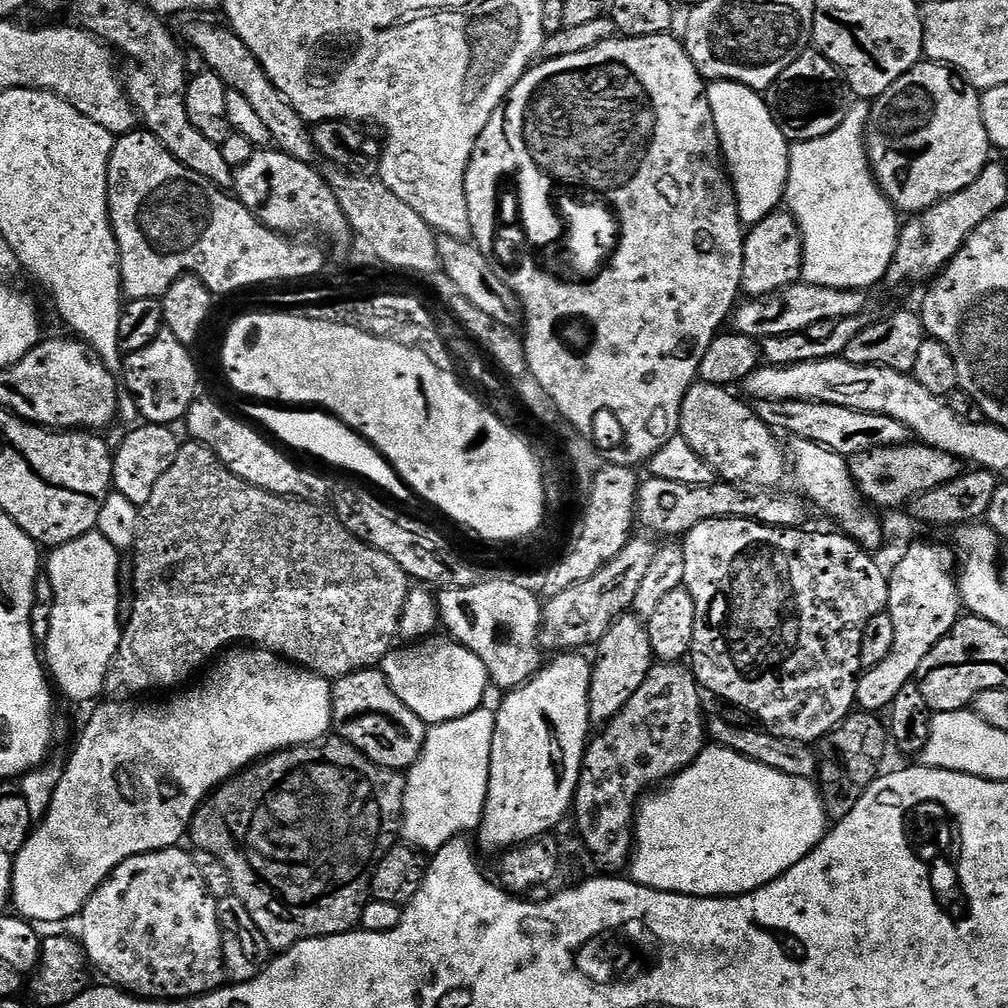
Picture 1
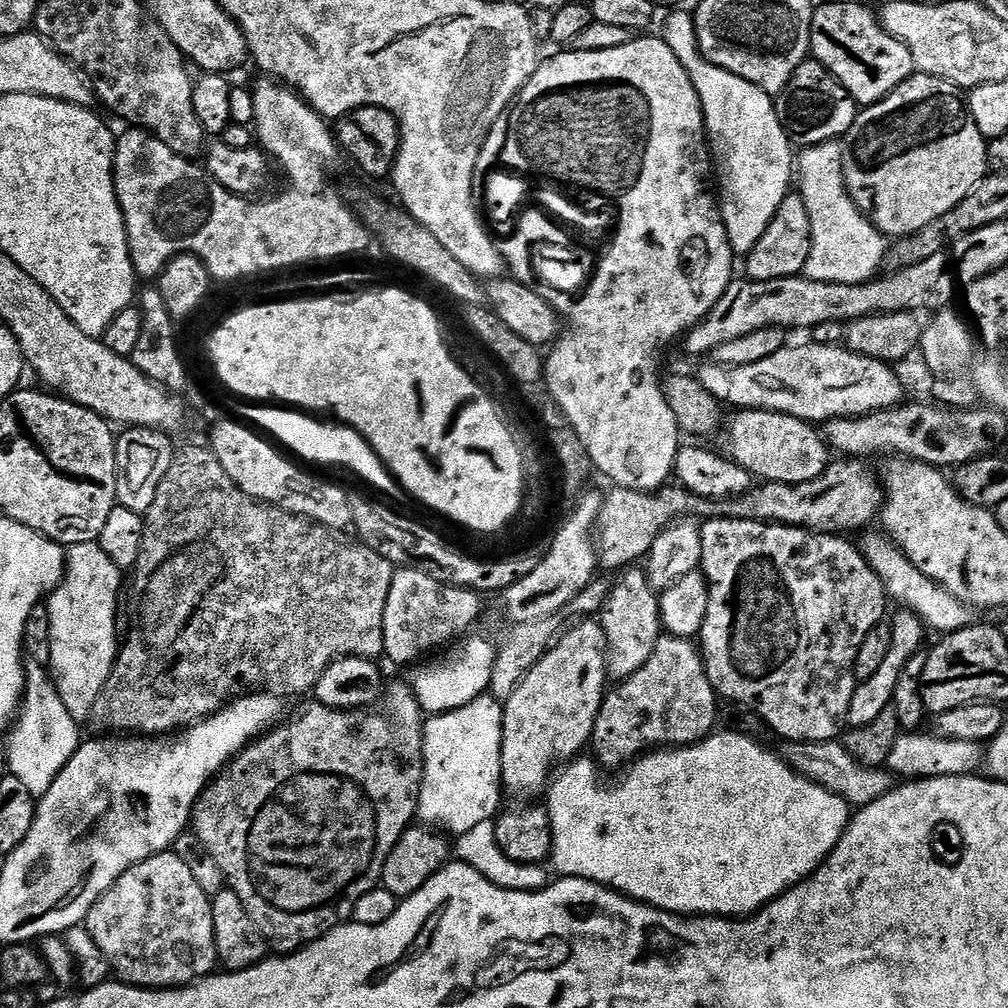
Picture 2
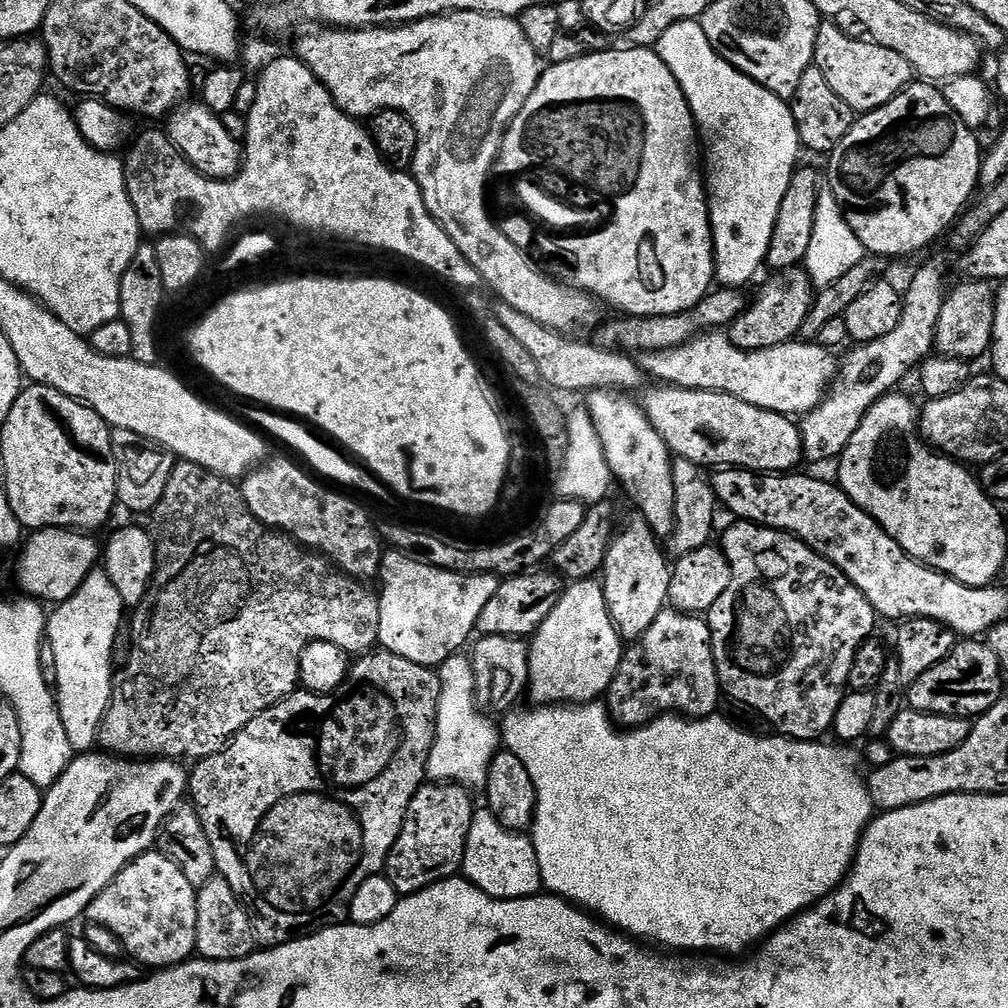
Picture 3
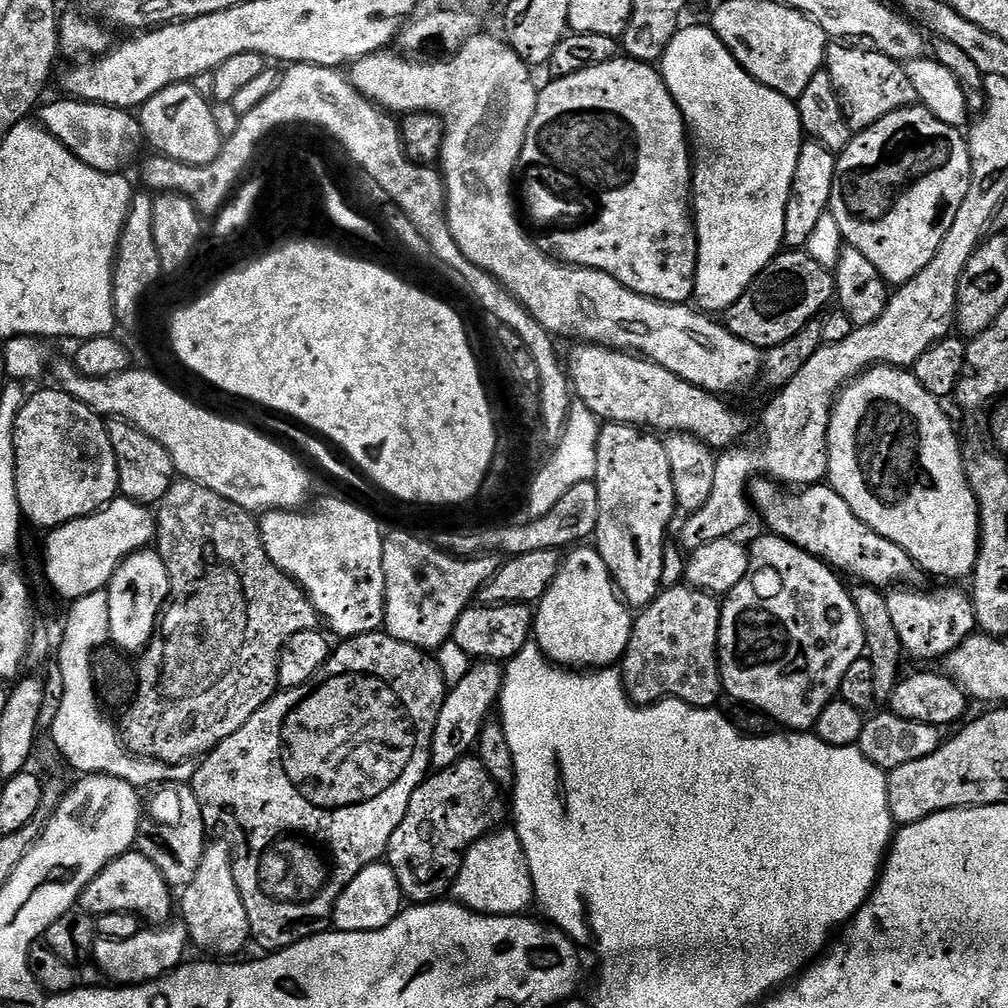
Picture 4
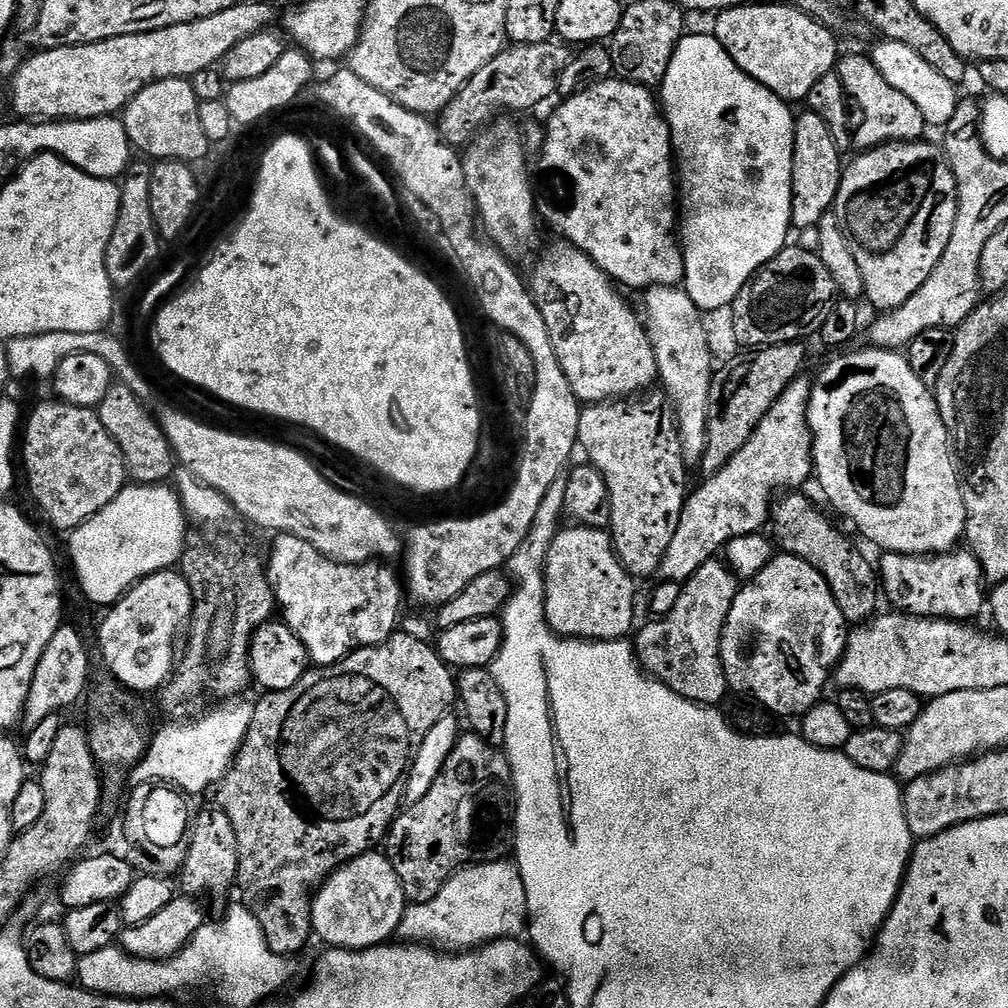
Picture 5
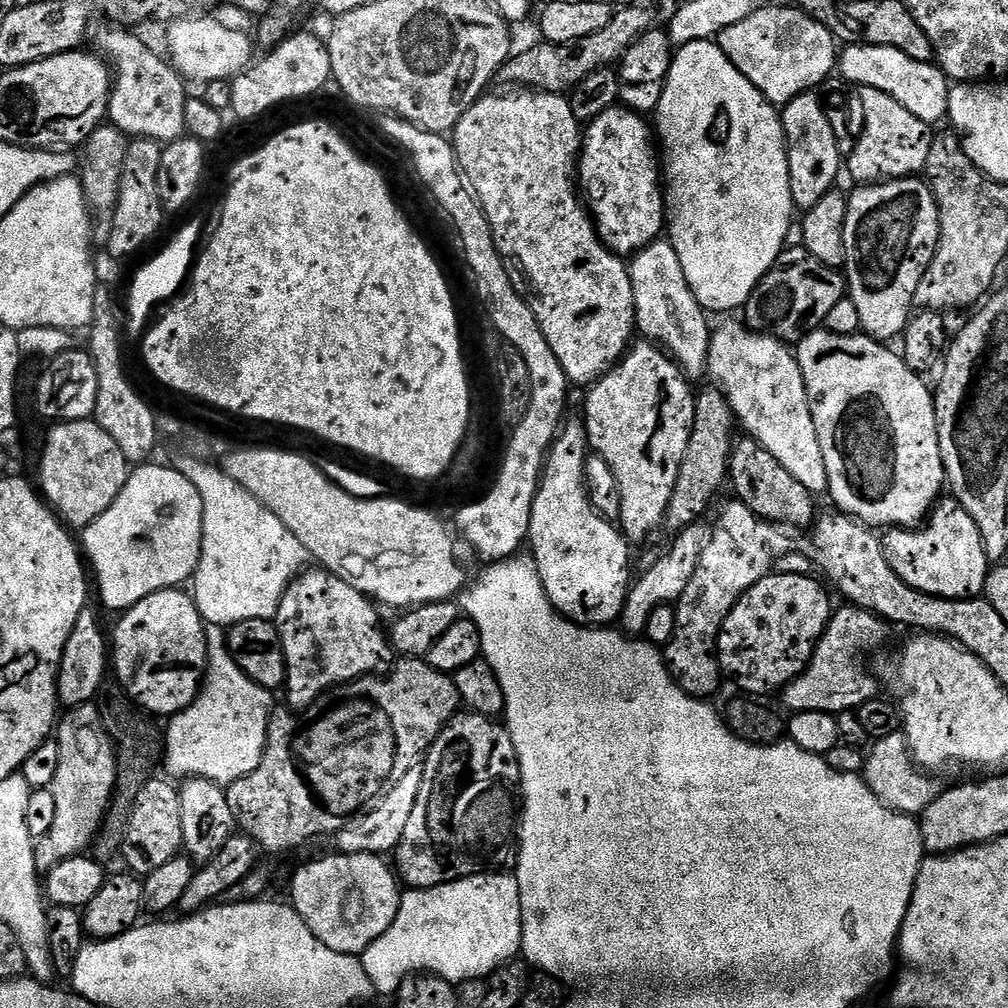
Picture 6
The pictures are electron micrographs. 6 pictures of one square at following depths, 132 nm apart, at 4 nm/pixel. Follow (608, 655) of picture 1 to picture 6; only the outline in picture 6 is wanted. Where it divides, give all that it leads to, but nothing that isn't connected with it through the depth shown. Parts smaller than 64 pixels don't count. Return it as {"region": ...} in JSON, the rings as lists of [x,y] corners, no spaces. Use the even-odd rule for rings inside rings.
{"region":[[[655,343],[638,344],[629,347],[620,362],[587,389],[582,415],[589,449],[606,458],[618,478],[622,494],[618,527],[632,542],[646,539],[663,525],[696,409],[696,392],[675,360]]]}

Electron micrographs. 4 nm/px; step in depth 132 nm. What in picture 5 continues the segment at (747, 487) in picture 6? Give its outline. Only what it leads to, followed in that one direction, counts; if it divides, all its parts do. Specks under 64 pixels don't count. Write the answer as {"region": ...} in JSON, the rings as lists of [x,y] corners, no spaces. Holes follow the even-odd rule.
{"region":[[[792,490],[787,494],[781,495],[779,499],[771,505],[770,529],[772,528],[773,532],[771,532],[771,535],[774,537],[779,551],[789,556],[802,558],[802,562],[810,562],[810,566],[814,566],[814,570],[818,570],[818,574],[822,574],[822,578],[826,578],[826,582],[834,594],[834,602],[838,602],[838,608],[842,610],[842,614],[848,621],[871,621],[873,617],[877,615],[878,609],[876,609],[876,607],[879,606],[880,600],[882,604],[882,585],[873,561],[871,564],[871,562],[812,505],[811,498],[803,496],[804,494],[803,491]]]}

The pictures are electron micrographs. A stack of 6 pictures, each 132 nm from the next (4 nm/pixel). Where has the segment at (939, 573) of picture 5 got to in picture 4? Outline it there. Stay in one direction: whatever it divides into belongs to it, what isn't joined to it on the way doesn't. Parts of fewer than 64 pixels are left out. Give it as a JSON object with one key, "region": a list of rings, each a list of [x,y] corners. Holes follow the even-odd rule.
{"region":[[[896,586],[887,593],[890,614],[898,630],[904,652],[916,660],[943,661],[977,631],[972,597],[960,586],[944,586],[933,592],[916,592],[912,586]]]}

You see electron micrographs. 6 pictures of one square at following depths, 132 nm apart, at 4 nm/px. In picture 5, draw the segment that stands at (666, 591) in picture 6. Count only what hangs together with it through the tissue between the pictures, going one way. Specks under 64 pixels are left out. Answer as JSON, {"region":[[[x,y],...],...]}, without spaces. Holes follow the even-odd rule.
{"region":[[[801,374],[786,386],[762,422],[758,422],[746,446],[742,446],[718,474],[707,477],[703,481],[705,484],[685,499],[678,530],[674,538],[670,538],[670,547],[660,563],[661,581],[683,585],[704,563],[723,553],[732,539],[759,533],[769,523],[770,505],[774,500],[772,492],[800,490],[807,480],[813,479],[812,431],[808,425],[812,380],[806,377]]]}

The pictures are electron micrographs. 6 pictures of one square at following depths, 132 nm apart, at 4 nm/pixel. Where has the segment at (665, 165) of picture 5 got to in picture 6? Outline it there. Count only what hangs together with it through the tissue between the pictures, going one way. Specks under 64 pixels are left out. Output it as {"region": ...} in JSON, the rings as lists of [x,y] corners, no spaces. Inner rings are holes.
{"region":[[[617,106],[587,121],[582,132],[578,188],[600,240],[621,258],[631,258],[661,239],[666,228],[662,164],[649,121],[644,120],[641,113]]]}

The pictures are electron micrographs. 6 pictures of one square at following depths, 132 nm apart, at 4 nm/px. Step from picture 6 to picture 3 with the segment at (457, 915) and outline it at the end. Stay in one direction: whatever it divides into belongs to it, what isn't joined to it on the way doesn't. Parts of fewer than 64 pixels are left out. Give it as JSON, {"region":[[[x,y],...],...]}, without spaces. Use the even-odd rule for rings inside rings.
{"region":[[[487,810],[473,811],[470,834],[466,838],[462,876],[499,900],[534,896],[544,888],[531,835],[502,826],[502,822],[498,822],[498,818]]]}

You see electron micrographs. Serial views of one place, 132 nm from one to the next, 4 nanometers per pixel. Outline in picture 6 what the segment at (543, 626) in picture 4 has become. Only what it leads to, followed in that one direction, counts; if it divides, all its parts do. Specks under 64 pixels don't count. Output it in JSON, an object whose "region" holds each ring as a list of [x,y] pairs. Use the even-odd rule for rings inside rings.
{"region":[[[569,419],[552,444],[548,458],[544,461],[544,474],[534,498],[530,514],[530,530],[527,543],[532,544],[531,555],[536,561],[542,586],[548,595],[548,601],[556,611],[572,623],[590,628],[604,628],[619,621],[624,603],[628,597],[630,576],[628,580],[629,541],[613,521],[602,518],[588,501],[588,487],[584,481],[586,458],[590,455],[588,434],[579,419]]]}

